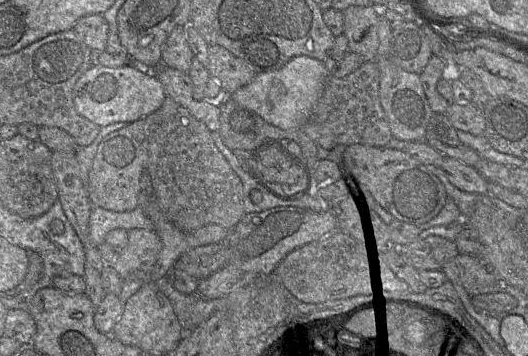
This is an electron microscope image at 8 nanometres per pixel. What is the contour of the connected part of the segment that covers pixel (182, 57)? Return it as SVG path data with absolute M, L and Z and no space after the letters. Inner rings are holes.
M176 26L163 45L162 65L189 72L193 56L186 38L186 26Z

